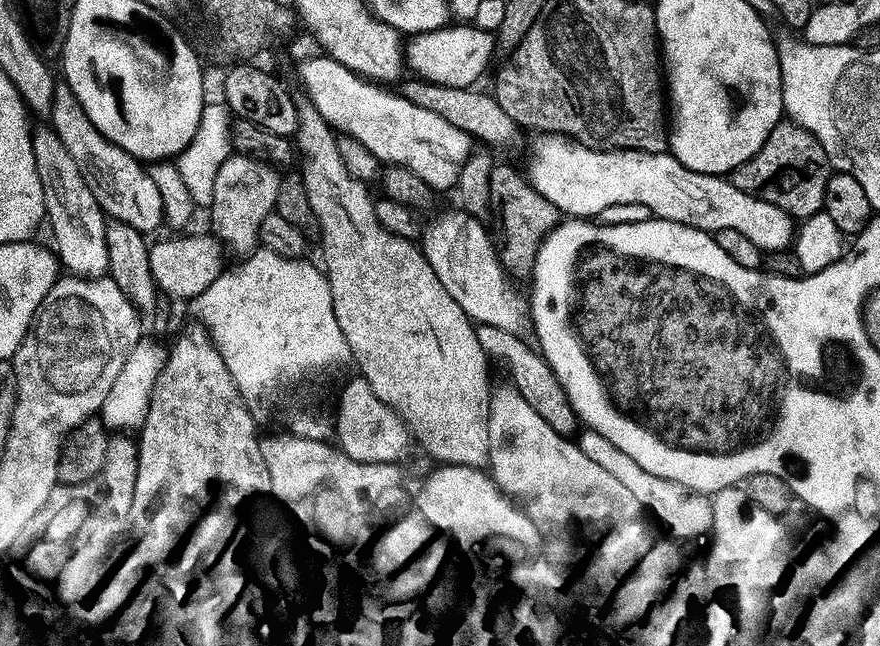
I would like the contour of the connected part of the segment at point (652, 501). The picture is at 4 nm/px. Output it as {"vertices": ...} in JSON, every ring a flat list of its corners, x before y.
{"vertices":[[589,428,585,429,584,432,581,438,578,438,578,443,586,456,590,457,592,462,596,462,598,466,608,473,615,475,634,497,640,500,641,504,654,518,656,516,664,525,670,528,673,533,670,534,673,537,692,538,702,534,707,535,711,531,713,526,713,506,711,499,707,495,695,493,673,480,650,474,649,471,640,467,638,462,632,464,634,458,614,446,604,435]]}

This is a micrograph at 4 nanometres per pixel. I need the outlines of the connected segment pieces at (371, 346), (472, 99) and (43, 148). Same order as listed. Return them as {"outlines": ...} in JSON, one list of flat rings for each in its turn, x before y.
{"outlines":[[[307,102,301,103,299,110,294,144,298,149,299,159,304,159,302,175,306,186,306,198,310,198,310,210,314,210,314,214,318,218,318,226,320,227,318,243,320,243,321,250,324,251,322,268,327,275,330,294,334,302,334,318,338,318,338,327,342,329,342,338,346,338,351,363,356,363,355,371,364,377,365,382,370,386,370,390,374,394,378,394,378,398,382,398,382,402,386,402,386,406,390,406,402,417,405,424,414,433,415,439,416,436,420,439,421,446,434,459,440,460,436,462,441,465,487,465,493,455,491,424,488,421,488,407,491,405,493,389,490,385,488,386,488,356,484,353,479,338,476,337,474,330,476,328,473,321,463,312,462,307,458,306,458,303,454,302,449,294,446,294,445,287,442,286,437,275,434,274,434,270,431,269,430,263,424,257,421,249,411,239,396,236,390,230,384,228,382,222,378,220,378,215,375,213,374,196,368,193,369,185,363,180,354,178,350,174,350,170,346,170,346,166,342,162,342,154,338,154,337,133,324,121,322,114,318,114,314,105]],[[404,78,399,81,398,91,407,100,414,102,414,106,422,106,422,110,434,110,434,114,438,114,438,118,446,118,446,122,450,122,450,126,458,126,458,130,467,132,469,137,475,138,477,141,479,141,478,139,489,140,492,144,515,142,518,126,512,121,510,114,506,114,506,110,502,110,502,106,498,106,495,95,488,93,487,96,484,92,476,92,475,87,442,86,423,78,408,79]],[[51,126,37,127,32,133,32,145,34,164,38,166,38,182,42,182,46,224,52,227,52,236,56,239,54,252,59,263,79,277,105,275,108,272,106,230,109,221,98,198,94,198,94,190,90,190,86,178,82,178,82,170,78,170,78,162,74,162,70,150,62,146,62,138,58,138]]]}

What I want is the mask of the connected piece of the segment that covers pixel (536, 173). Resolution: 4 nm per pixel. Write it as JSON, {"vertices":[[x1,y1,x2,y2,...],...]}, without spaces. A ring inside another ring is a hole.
{"vertices":[[540,134,535,137,532,149,528,152,527,179,542,198,554,202,554,206,568,218,596,218,599,212,607,208,616,208,619,204,631,206,641,203,648,206,653,217,679,224,688,224,692,228,700,228,703,232,715,234,718,230,729,228,738,230,745,238,750,238,754,246,758,246,761,253,776,252,793,243,794,220,787,212,783,212,776,204,760,199,759,196,747,196,738,186,734,186,731,179,724,176,711,176,701,172,691,172,682,166,676,157,668,152,638,152,634,148,619,150,601,150,587,148,569,140,567,136,555,134]]}

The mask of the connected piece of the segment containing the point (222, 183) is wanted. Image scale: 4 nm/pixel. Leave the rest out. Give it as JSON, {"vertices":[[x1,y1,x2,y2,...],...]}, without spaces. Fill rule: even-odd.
{"vertices":[[239,154,228,156,218,170,210,205,211,231,229,253,237,252,237,257,243,258,256,251,262,220,274,211,278,202,278,186,282,176,275,171,279,172,266,159]]}

